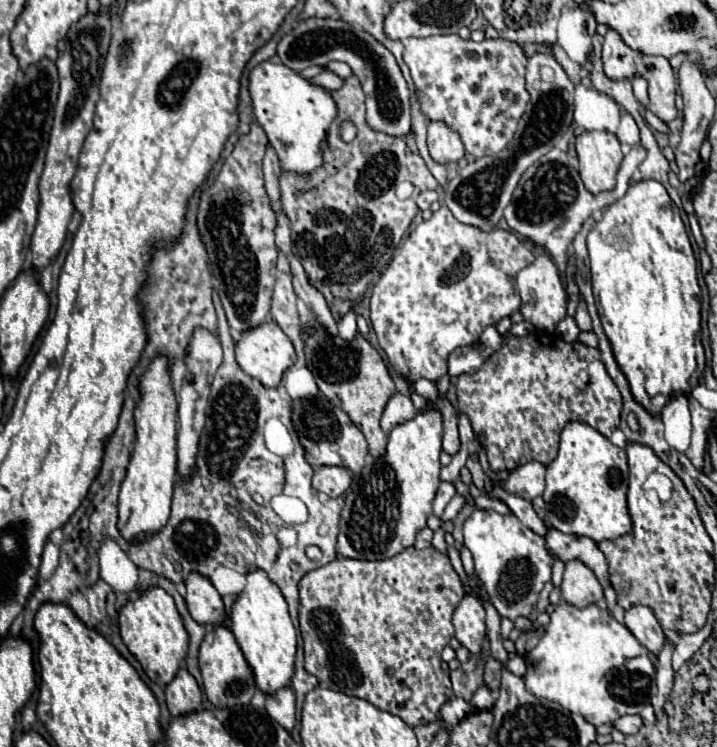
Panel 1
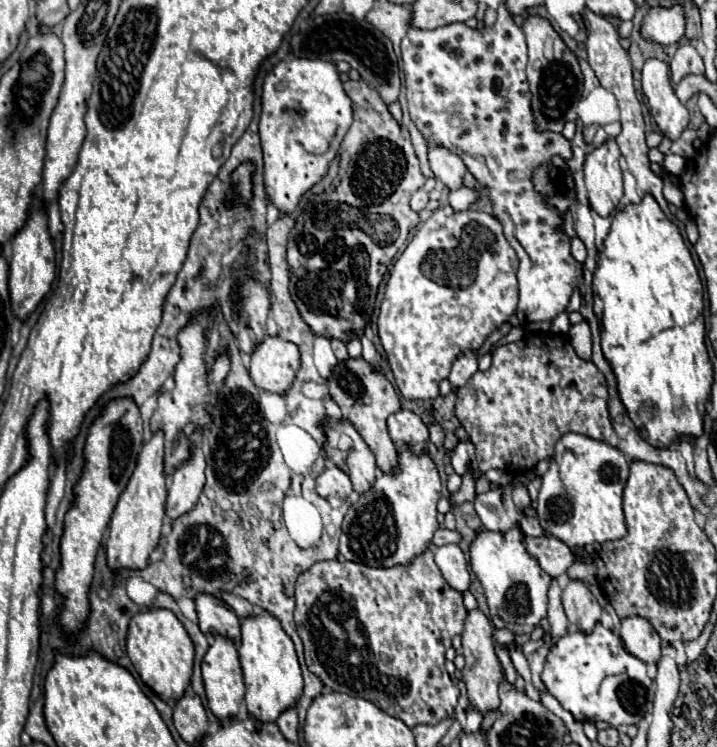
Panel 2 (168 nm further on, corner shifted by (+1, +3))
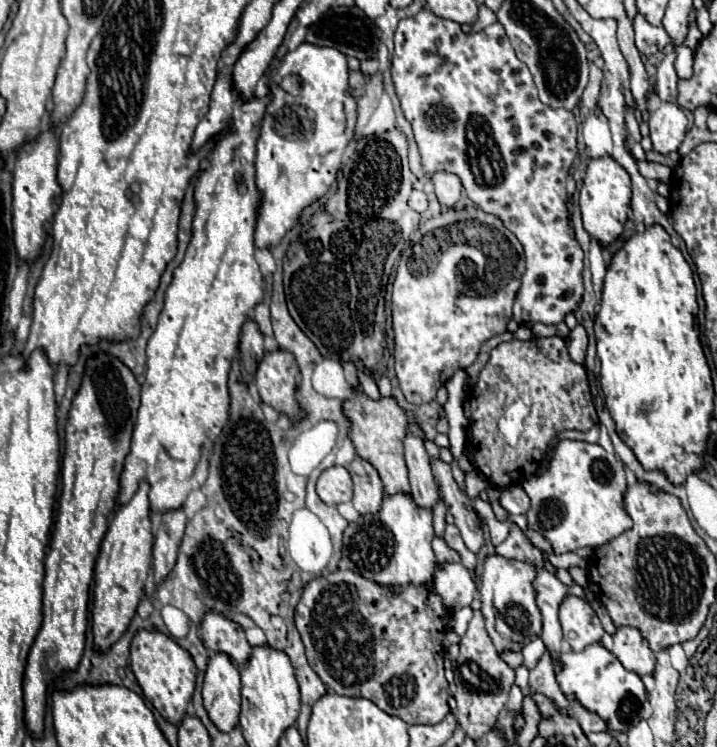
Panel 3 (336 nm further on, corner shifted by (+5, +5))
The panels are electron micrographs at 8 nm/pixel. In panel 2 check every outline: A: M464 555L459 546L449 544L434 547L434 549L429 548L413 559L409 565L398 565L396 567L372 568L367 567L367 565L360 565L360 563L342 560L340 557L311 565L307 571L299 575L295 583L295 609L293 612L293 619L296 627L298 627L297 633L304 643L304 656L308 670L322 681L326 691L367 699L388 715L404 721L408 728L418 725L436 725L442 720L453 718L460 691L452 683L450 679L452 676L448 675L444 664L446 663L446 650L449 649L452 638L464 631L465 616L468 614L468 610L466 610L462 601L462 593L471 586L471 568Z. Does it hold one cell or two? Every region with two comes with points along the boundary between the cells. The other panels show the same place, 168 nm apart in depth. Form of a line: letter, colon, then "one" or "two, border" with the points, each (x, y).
A: two, border (433, 549), (434, 562), (441, 575), (461, 594)

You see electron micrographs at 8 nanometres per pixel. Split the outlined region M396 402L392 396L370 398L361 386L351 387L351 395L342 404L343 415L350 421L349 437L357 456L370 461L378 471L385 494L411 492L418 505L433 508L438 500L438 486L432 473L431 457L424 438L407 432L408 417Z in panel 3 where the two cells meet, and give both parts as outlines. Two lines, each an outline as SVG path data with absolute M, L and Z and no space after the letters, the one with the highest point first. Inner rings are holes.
M361 386L351 387L351 395L343 400L343 415L350 421L350 439L354 443L357 456L370 461L376 468L385 494L411 492L409 485L409 471L403 454L403 440L409 424L406 412L394 397L381 396L370 398Z
M405 433L403 454L409 471L412 497L418 505L433 508L438 500L438 486L434 480L431 457L427 453L424 438L419 434Z

